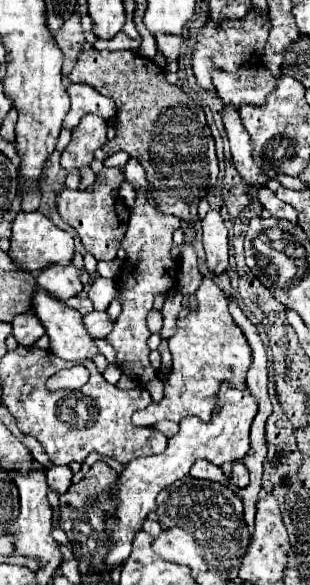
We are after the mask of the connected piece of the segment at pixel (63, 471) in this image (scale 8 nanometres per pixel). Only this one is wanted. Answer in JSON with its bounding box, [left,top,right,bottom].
[46,464,72,494]

